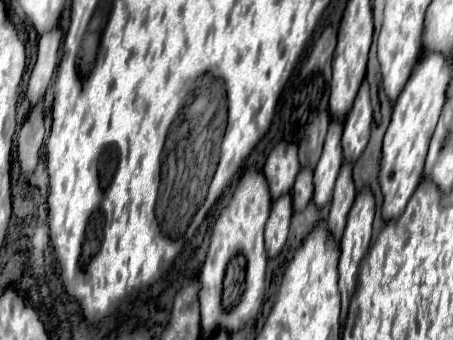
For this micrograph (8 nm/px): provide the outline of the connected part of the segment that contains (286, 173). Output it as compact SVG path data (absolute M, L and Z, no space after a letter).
M280 142L270 152L270 156L266 158L266 164L264 164L264 176L268 180L274 200L278 196L282 196L284 192L292 190L298 170L300 170L300 164L298 164L298 156L296 156L296 146Z

